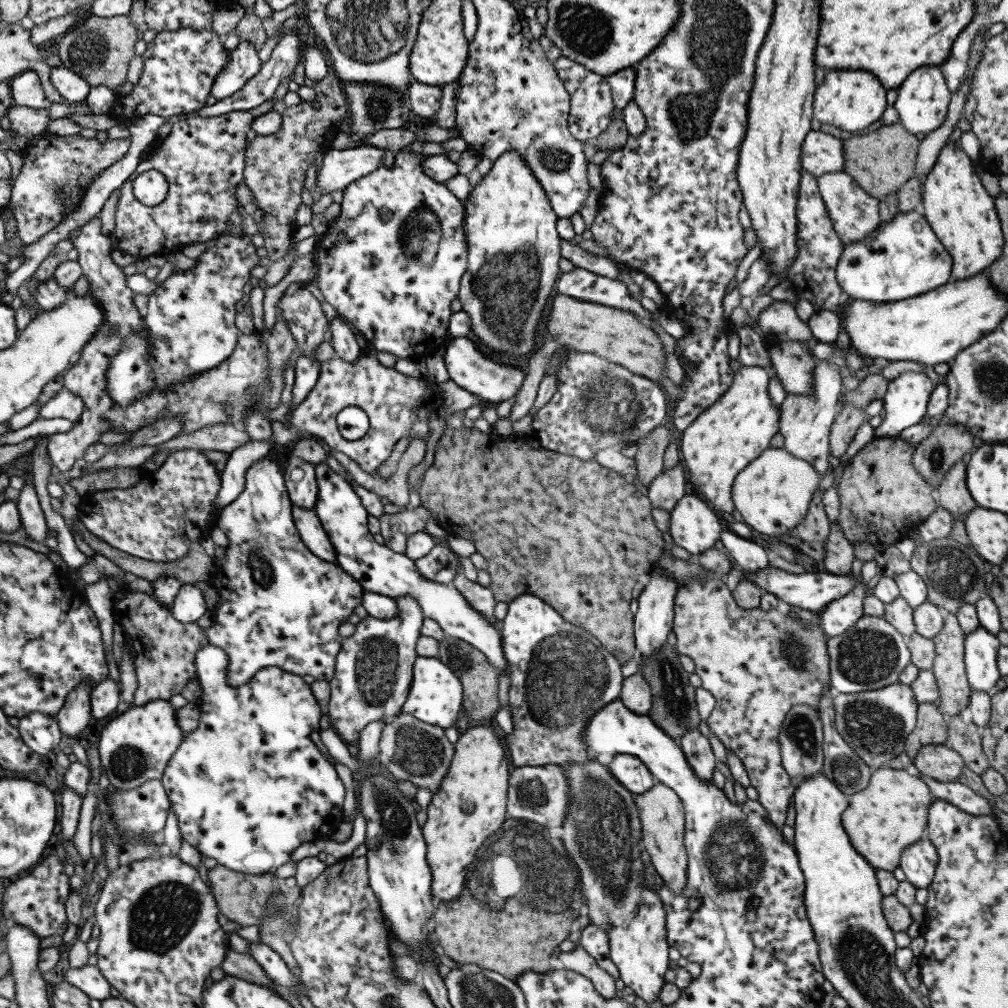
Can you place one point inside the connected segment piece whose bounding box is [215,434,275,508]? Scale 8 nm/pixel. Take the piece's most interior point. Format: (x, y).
(231, 483)

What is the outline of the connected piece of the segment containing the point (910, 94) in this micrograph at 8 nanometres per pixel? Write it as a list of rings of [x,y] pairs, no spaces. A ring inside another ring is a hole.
[[[927,65],[913,70],[895,90],[896,98],[892,106],[897,111],[898,122],[907,132],[912,135],[917,132],[926,134],[934,131],[944,121],[950,92],[939,70],[939,65]]]

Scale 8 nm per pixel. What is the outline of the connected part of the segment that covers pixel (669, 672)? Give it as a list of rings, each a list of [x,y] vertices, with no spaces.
[[[672,642],[663,643],[649,658],[642,664],[642,678],[649,686],[652,697],[651,708],[647,716],[658,725],[671,740],[679,744],[681,736],[691,727],[697,727],[701,718],[699,717],[696,705],[694,704],[694,688],[688,682],[687,672],[682,670],[682,666],[677,659],[678,653]]]

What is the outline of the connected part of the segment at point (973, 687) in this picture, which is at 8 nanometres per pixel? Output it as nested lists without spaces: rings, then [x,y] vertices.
[[[981,626],[964,634],[964,672],[971,691],[983,691],[990,696],[994,692],[995,682],[1001,678],[996,665],[999,645],[995,635]]]

